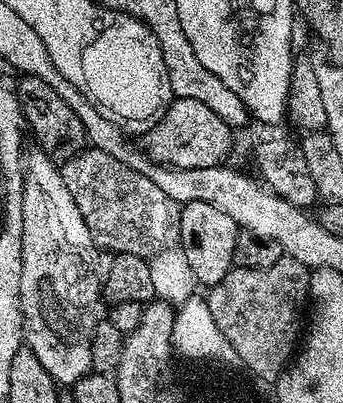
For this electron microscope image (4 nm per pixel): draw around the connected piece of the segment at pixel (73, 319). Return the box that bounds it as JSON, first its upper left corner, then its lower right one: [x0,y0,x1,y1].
[19,149,103,385]

